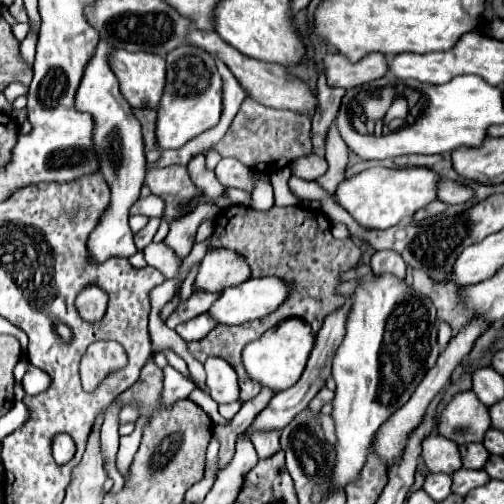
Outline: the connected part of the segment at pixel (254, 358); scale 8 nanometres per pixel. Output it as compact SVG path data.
M289 318L283 324L277 324L275 328L267 330L259 340L247 344L247 348L243 350L245 370L253 380L261 382L261 386L269 386L275 392L287 390L301 378L307 358L313 350L313 342L315 334L311 326L299 318Z

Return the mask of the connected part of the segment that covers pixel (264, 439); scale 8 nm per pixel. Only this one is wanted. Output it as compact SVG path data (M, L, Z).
M257 430L253 432L253 446L257 450L257 456L259 458L267 458L267 456L273 456L275 452L281 450L281 444L279 444L279 436L281 436L281 430Z

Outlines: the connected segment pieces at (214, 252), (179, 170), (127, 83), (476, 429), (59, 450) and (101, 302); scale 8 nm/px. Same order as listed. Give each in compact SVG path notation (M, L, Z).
M209 248L201 262L201 270L195 278L195 288L221 292L223 288L243 284L249 278L251 270L243 256L227 248Z
M169 166L169 168L149 168L145 176L145 186L163 198L165 202L165 220L175 220L187 214L191 208L199 204L201 190L191 182L185 166Z
M115 50L111 70L119 78L121 94L133 108L159 108L165 88L165 60L161 56Z
M471 390L455 394L445 410L435 418L437 434L453 440L455 444L483 442L489 428L489 410L473 396Z
M57 434L53 438L53 458L61 464L65 464L67 460L71 460L71 456L75 454L75 442L69 434Z
M96 285L83 288L75 300L80 316L88 322L102 319L107 309L108 296Z

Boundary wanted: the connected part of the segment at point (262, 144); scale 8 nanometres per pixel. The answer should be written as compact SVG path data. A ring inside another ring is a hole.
M245 98L237 116L233 118L227 134L219 140L215 150L221 156L239 160L245 166L269 166L269 172L285 168L297 156L311 154L311 120L309 116L295 114L291 110L275 110L257 104L251 98Z

